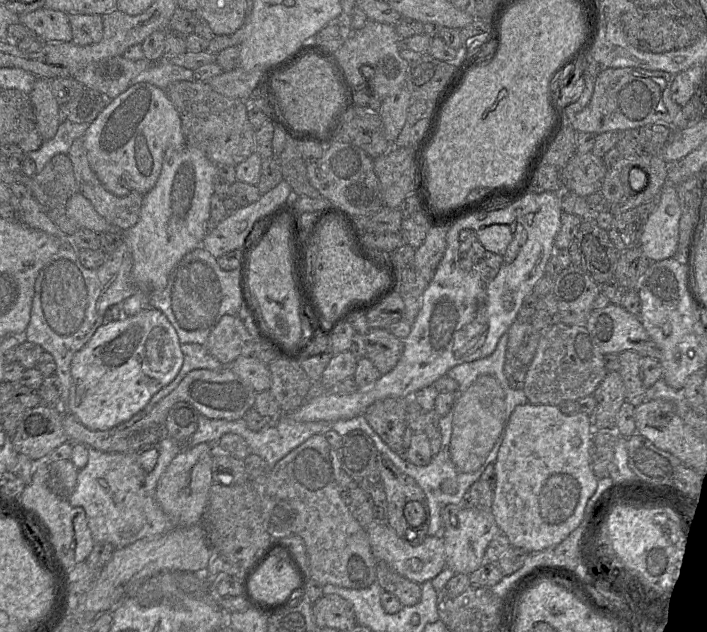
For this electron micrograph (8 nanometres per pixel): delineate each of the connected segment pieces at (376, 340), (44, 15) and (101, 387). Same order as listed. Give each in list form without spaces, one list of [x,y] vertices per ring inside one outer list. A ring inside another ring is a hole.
[[[370,328],[363,335],[366,357],[381,374],[390,372],[403,352],[403,340],[394,336],[387,328]]]
[[[41,7],[20,14],[19,23],[32,30],[42,42],[71,42],[72,40],[68,15],[59,10]]]
[[[146,309],[131,317],[103,324],[72,359],[72,384],[67,398],[67,413],[64,414],[71,414],[93,431],[114,428],[141,411],[153,395],[175,379],[182,365],[181,343],[175,329],[161,311]]]

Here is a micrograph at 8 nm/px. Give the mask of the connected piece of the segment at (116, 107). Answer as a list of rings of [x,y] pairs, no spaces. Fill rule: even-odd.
[[[146,82],[130,85],[124,92],[109,100],[104,110],[89,125],[83,141],[91,169],[104,188],[118,197],[131,192],[148,193],[160,175],[167,148],[185,146],[180,116],[165,89]]]

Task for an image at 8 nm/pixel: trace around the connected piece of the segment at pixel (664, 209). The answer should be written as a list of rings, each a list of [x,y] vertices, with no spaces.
[[[665,184],[656,209],[643,221],[639,240],[639,247],[651,262],[676,257],[680,217],[676,186]]]

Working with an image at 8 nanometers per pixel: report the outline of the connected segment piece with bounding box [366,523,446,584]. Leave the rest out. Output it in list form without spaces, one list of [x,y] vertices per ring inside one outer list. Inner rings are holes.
[[[374,523],[367,527],[366,531],[376,560],[385,562],[395,572],[413,582],[422,584],[431,581],[446,567],[445,545],[440,534],[426,536],[418,545],[411,545],[400,538],[386,523]]]

